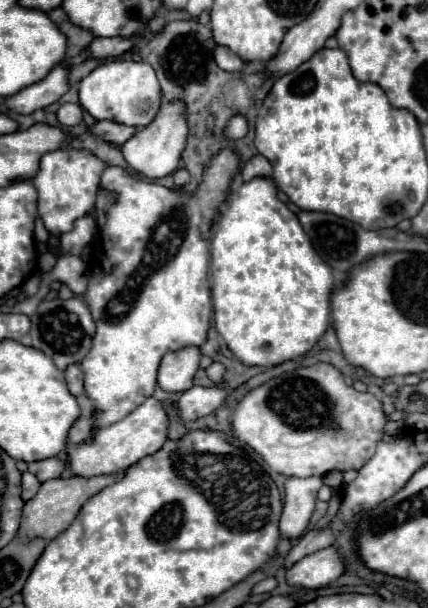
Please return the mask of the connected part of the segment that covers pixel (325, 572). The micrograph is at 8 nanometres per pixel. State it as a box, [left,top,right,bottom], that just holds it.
[286,547,346,589]

